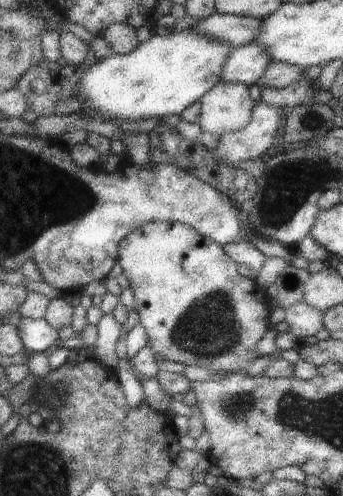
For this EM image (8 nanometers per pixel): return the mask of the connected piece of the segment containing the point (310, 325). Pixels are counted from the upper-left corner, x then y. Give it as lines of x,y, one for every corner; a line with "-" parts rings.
303,300
299,303
292,303
284,309
284,320
289,324
289,331
300,340
317,336
319,330
324,328
324,311

